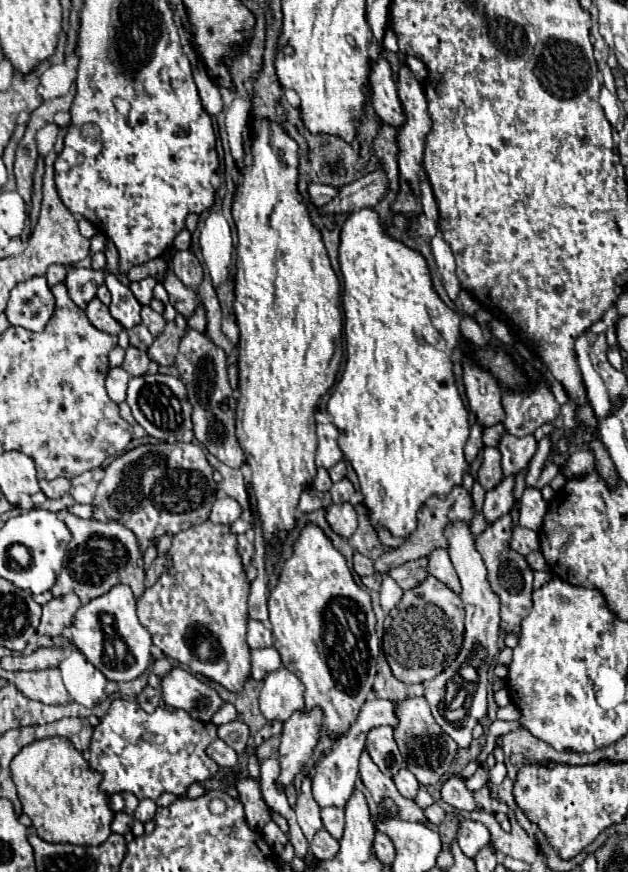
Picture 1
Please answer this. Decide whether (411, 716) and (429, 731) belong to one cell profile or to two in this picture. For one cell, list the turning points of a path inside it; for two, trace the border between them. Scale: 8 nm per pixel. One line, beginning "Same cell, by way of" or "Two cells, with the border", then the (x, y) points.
Same cell, by way of (417, 724)

